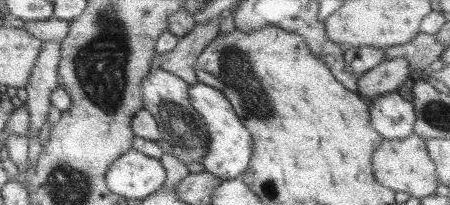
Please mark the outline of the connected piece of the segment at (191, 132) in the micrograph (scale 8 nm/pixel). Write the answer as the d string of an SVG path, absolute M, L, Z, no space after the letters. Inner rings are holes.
M161 67L151 69L141 81L144 109L156 118L162 139L167 140L173 147L172 154L185 164L200 162L207 152L208 145L207 125L191 105L189 85L176 74L167 69L163 70Z

